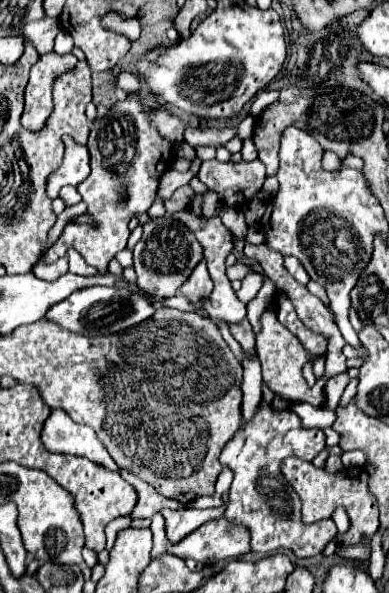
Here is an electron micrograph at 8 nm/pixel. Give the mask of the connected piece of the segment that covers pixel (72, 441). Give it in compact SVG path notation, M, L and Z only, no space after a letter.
M64 409L52 411L52 415L44 425L42 441L44 441L44 447L50 449L52 453L72 453L72 455L88 457L90 461L96 461L106 469L118 471L118 465L108 455L96 431L88 425L74 423Z

